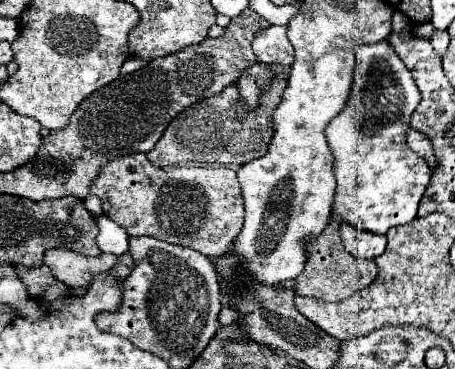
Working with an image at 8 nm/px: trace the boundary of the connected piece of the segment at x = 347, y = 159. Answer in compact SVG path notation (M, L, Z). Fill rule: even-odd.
M387 40L357 46L357 70L349 102L343 112L337 114L325 128L329 148L335 156L337 178L331 208L339 220L349 222L363 232L387 234L389 228L409 224L413 218L417 218L417 206L431 180L431 168L425 158L421 158L405 144L405 134L409 130L409 118L419 102L421 92L411 78L411 72L405 68L403 60L397 56L397 52L393 52L393 46Z

